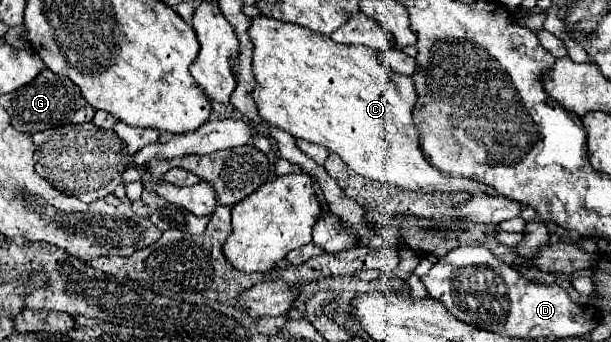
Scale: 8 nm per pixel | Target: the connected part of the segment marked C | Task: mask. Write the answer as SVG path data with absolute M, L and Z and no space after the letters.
M253 18L249 36L255 44L253 50L253 74L257 86L253 90L253 100L257 102L259 116L289 132L293 138L301 138L319 146L325 146L329 152L341 156L341 160L355 170L357 174L389 182L405 190L429 194L429 192L469 192L485 194L489 188L481 182L467 180L461 176L447 176L435 170L421 154L419 148L419 130L413 122L413 108L417 102L415 86L411 76L401 76L385 66L385 60L377 50L365 46L345 46L333 42L329 36L321 36L313 30L305 30L297 24L279 22L275 18Z

